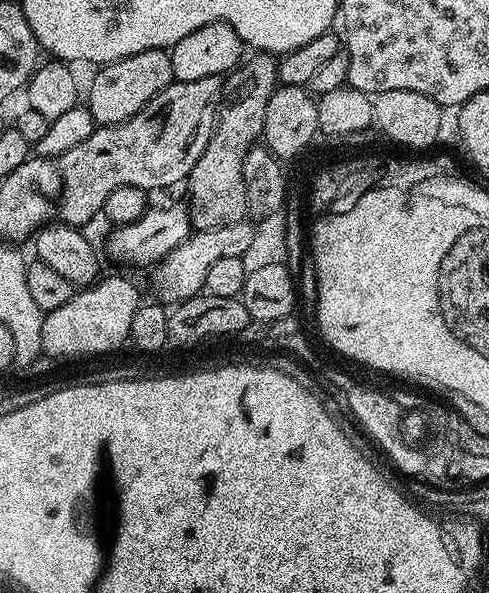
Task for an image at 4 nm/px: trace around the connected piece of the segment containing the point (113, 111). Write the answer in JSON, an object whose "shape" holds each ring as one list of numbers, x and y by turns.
{"shape":[[148,49,139,55,124,57,110,65,100,66,94,73,97,74,89,85,87,108,98,126,118,125,131,119,142,107,151,103,159,91,172,85,175,80,169,53,164,49]]}

